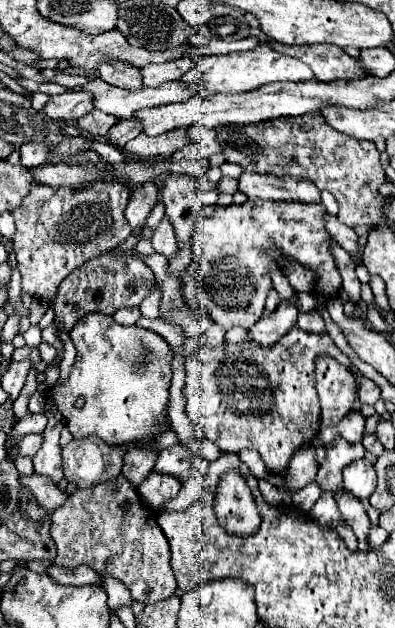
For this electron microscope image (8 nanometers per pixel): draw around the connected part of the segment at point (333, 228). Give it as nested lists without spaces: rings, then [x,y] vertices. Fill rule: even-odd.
[[[325,212],[325,228],[327,228],[329,236],[331,236],[341,248],[345,248],[349,254],[355,254],[355,252],[357,252],[357,234],[355,234],[349,226],[341,224],[341,222],[337,220],[337,216],[331,216],[331,214]]]

